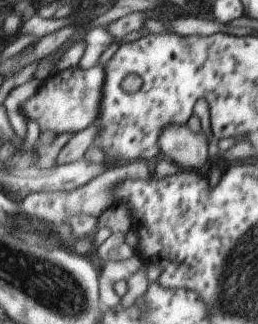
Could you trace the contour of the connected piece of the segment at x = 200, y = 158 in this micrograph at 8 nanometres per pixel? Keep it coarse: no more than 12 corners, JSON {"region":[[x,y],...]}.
{"region":[[173,125],[161,134],[163,157],[185,171],[200,171],[209,141]]}

